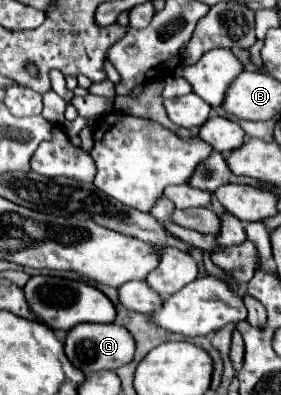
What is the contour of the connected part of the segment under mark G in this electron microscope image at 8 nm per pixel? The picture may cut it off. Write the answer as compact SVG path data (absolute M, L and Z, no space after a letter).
M78 324L68 330L64 340L66 358L80 368L82 372L98 372L98 370L116 370L128 364L134 356L134 342L132 336L118 324Z

